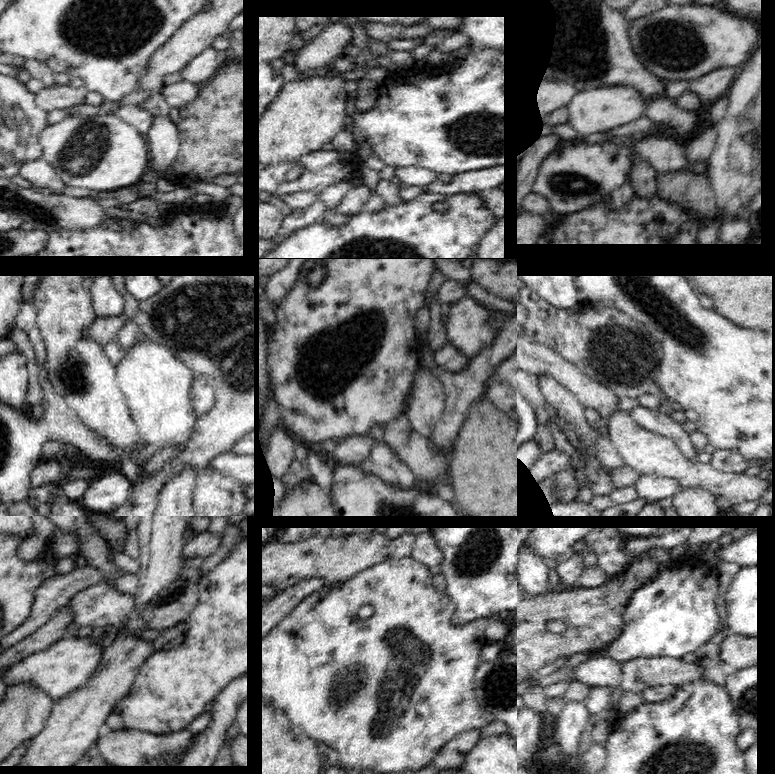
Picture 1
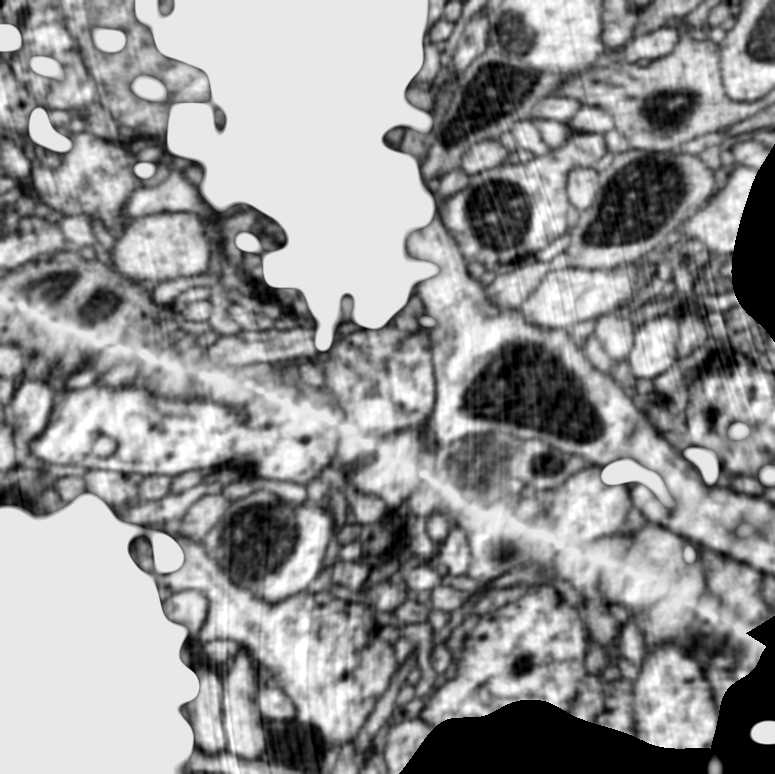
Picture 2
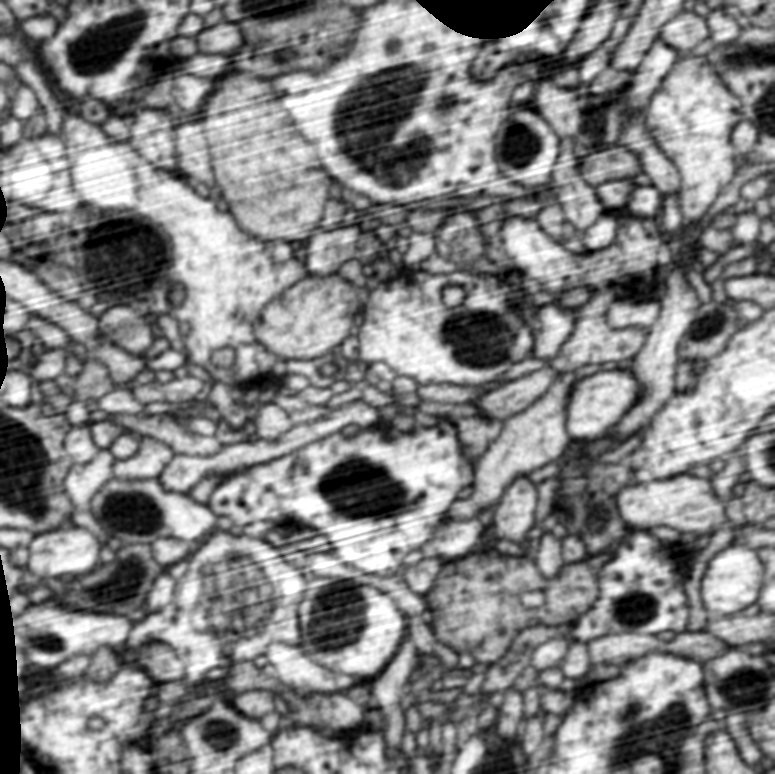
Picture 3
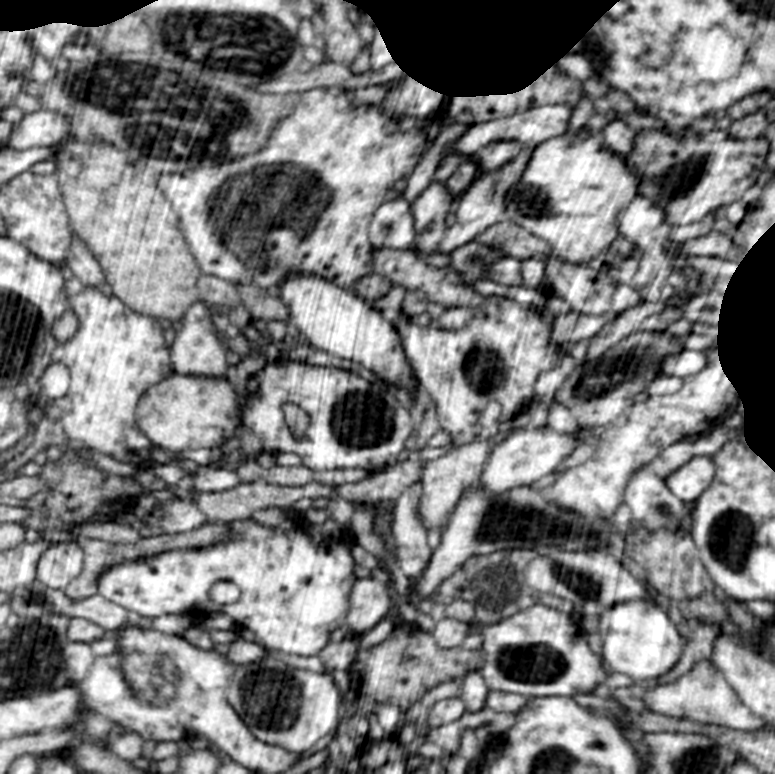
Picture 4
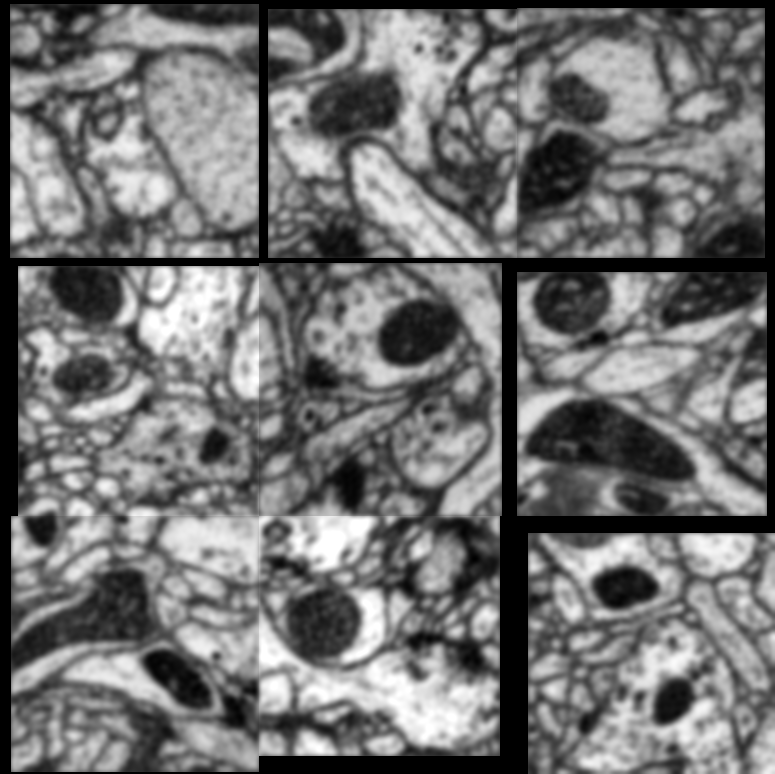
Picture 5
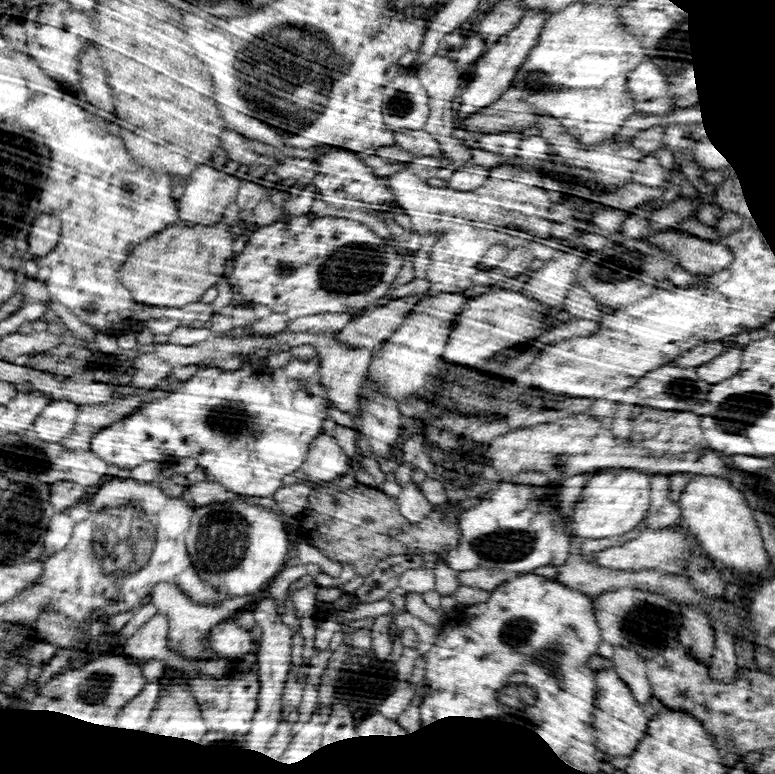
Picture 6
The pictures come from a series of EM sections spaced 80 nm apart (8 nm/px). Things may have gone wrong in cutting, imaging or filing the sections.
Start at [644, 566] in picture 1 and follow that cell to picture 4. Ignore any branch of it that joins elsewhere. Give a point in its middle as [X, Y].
[405, 667]

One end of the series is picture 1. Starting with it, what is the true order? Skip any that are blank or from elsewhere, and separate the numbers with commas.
1, 3, 6, 4, 5, 2

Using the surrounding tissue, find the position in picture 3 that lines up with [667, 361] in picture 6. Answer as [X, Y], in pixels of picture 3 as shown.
[761, 417]

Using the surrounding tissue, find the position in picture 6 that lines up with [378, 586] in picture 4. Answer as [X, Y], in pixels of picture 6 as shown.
[337, 439]

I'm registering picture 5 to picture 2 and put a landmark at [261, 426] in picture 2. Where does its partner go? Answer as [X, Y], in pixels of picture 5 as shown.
[303, 519]

